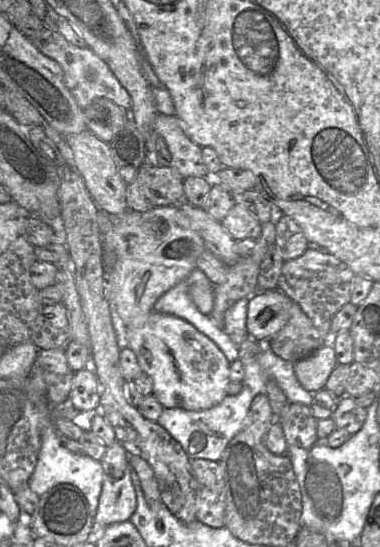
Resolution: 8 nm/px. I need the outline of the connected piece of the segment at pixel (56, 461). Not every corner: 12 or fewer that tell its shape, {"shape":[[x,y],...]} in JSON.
{"shape":[[44,418],[41,449],[28,480],[39,497],[69,483],[97,511],[101,462],[63,447]]}

